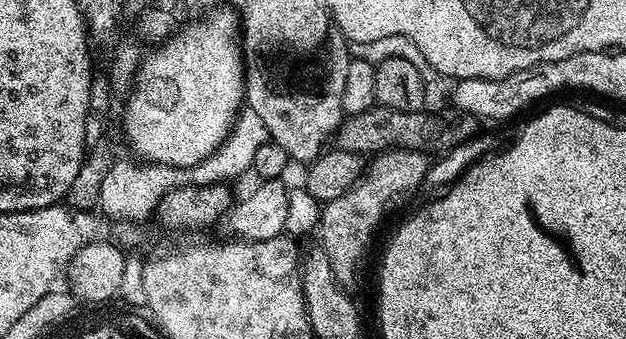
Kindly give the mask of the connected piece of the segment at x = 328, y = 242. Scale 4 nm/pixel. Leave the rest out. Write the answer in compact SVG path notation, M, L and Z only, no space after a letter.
M390 148L384 152L375 153L367 161L363 176L342 198L334 198L329 204L323 205L320 210L320 220L318 233L320 232L319 243L322 245L326 258L330 258L330 270L334 270L334 278L346 290L352 290L356 284L356 279L360 276L360 263L364 260L364 255L368 252L368 243L372 240L372 235L376 232L376 227L384 220L384 215L388 212L388 203L395 196L400 196L403 192L408 192L411 188L421 187L427 178L430 167L430 160L425 153L416 151L413 148Z

